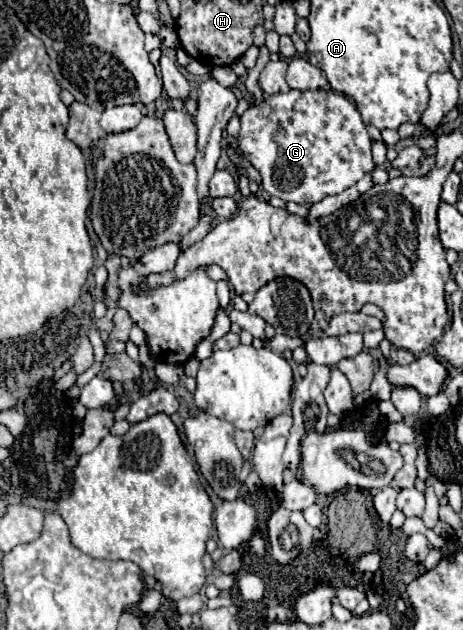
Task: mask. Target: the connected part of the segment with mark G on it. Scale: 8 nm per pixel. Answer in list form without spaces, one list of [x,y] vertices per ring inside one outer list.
[[[294,91],[278,93],[266,97],[260,105],[246,109],[240,119],[242,127],[238,131],[238,141],[244,157],[262,173],[262,187],[284,201],[294,203],[316,203],[328,195],[336,195],[348,189],[352,183],[360,181],[366,173],[374,169],[366,125],[360,119],[356,105],[334,91]]]

